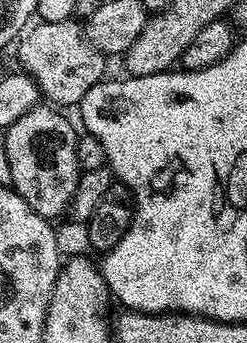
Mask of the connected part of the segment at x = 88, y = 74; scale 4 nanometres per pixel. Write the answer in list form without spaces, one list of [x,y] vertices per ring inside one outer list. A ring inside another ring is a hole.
[[[71,18],[64,22],[38,22],[27,27],[16,41],[21,71],[32,77],[39,93],[54,106],[81,105],[84,94],[107,75],[107,57],[90,45],[83,25],[76,21]]]

